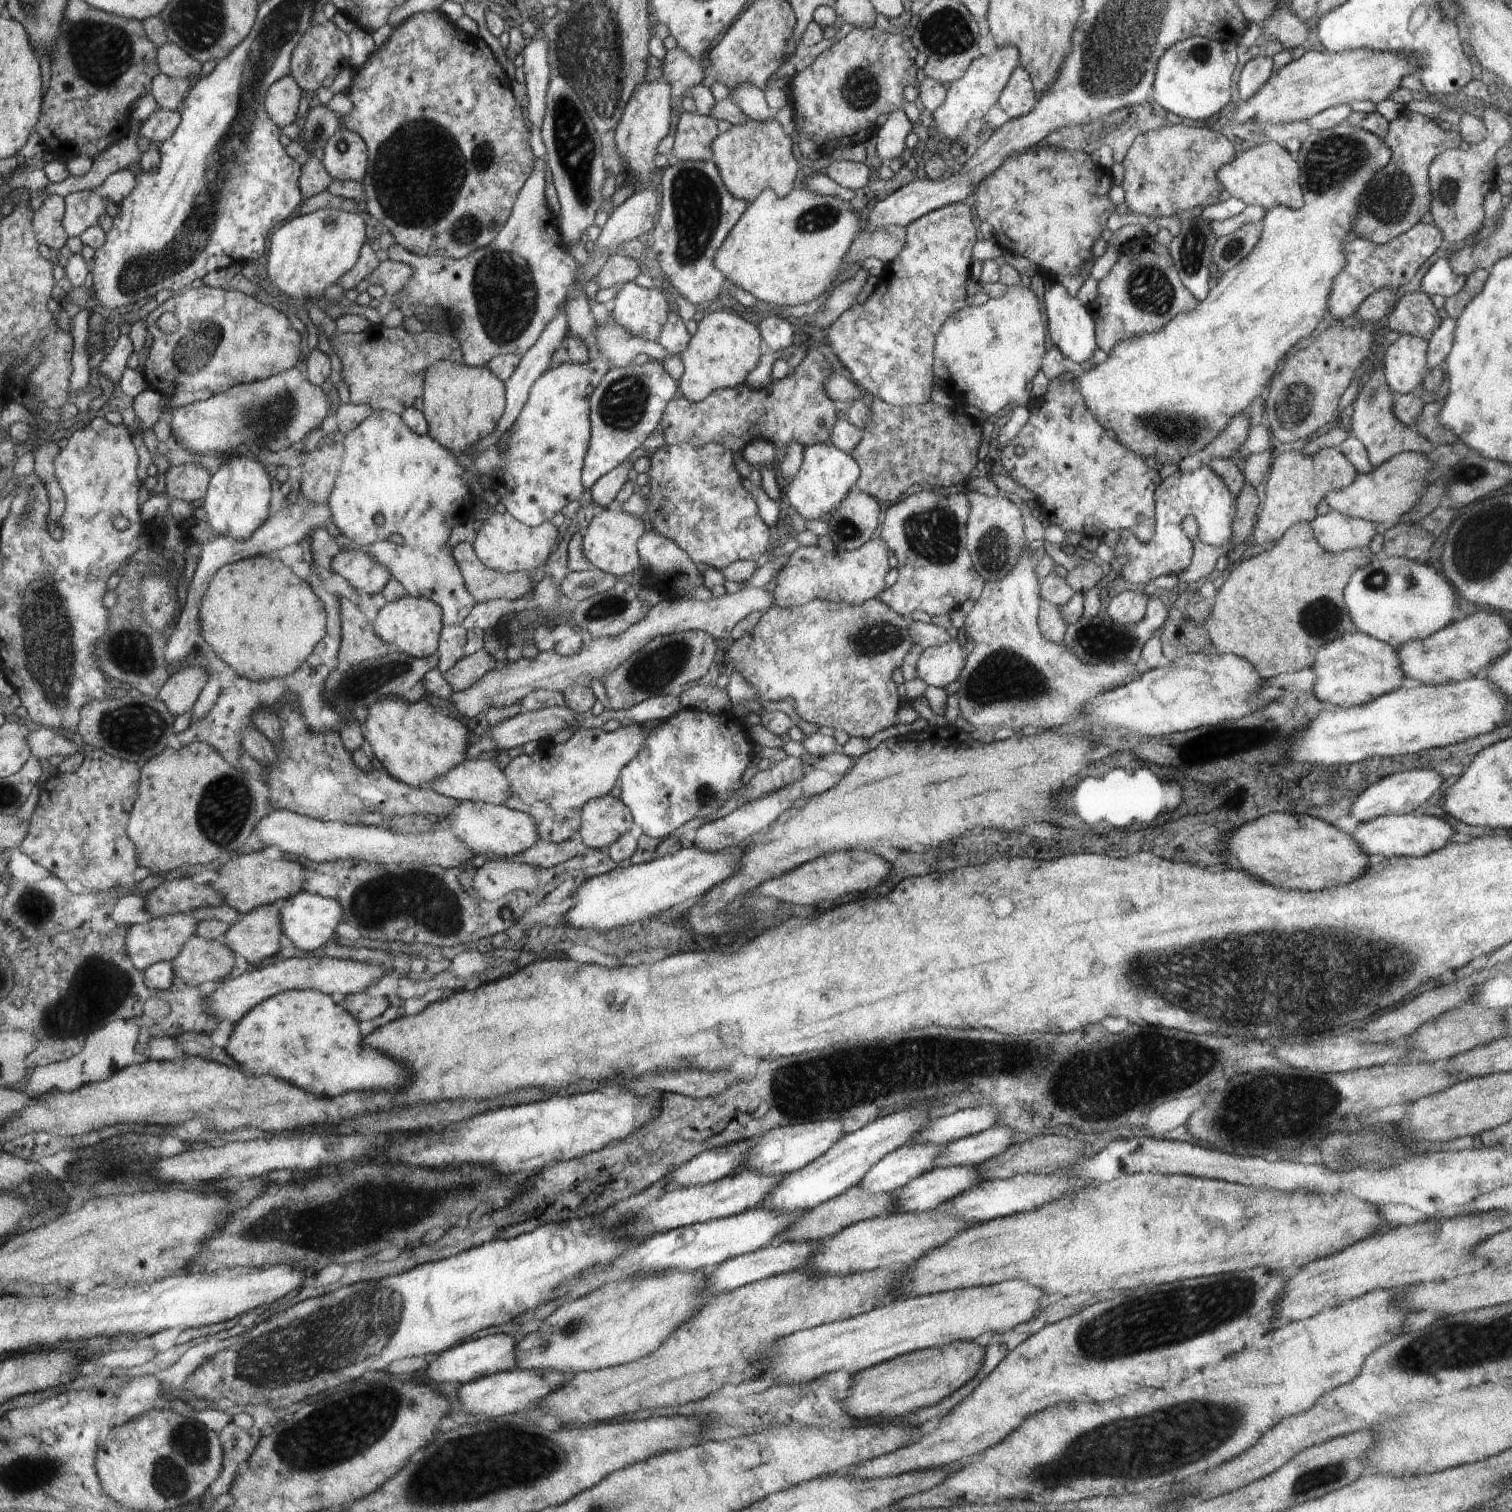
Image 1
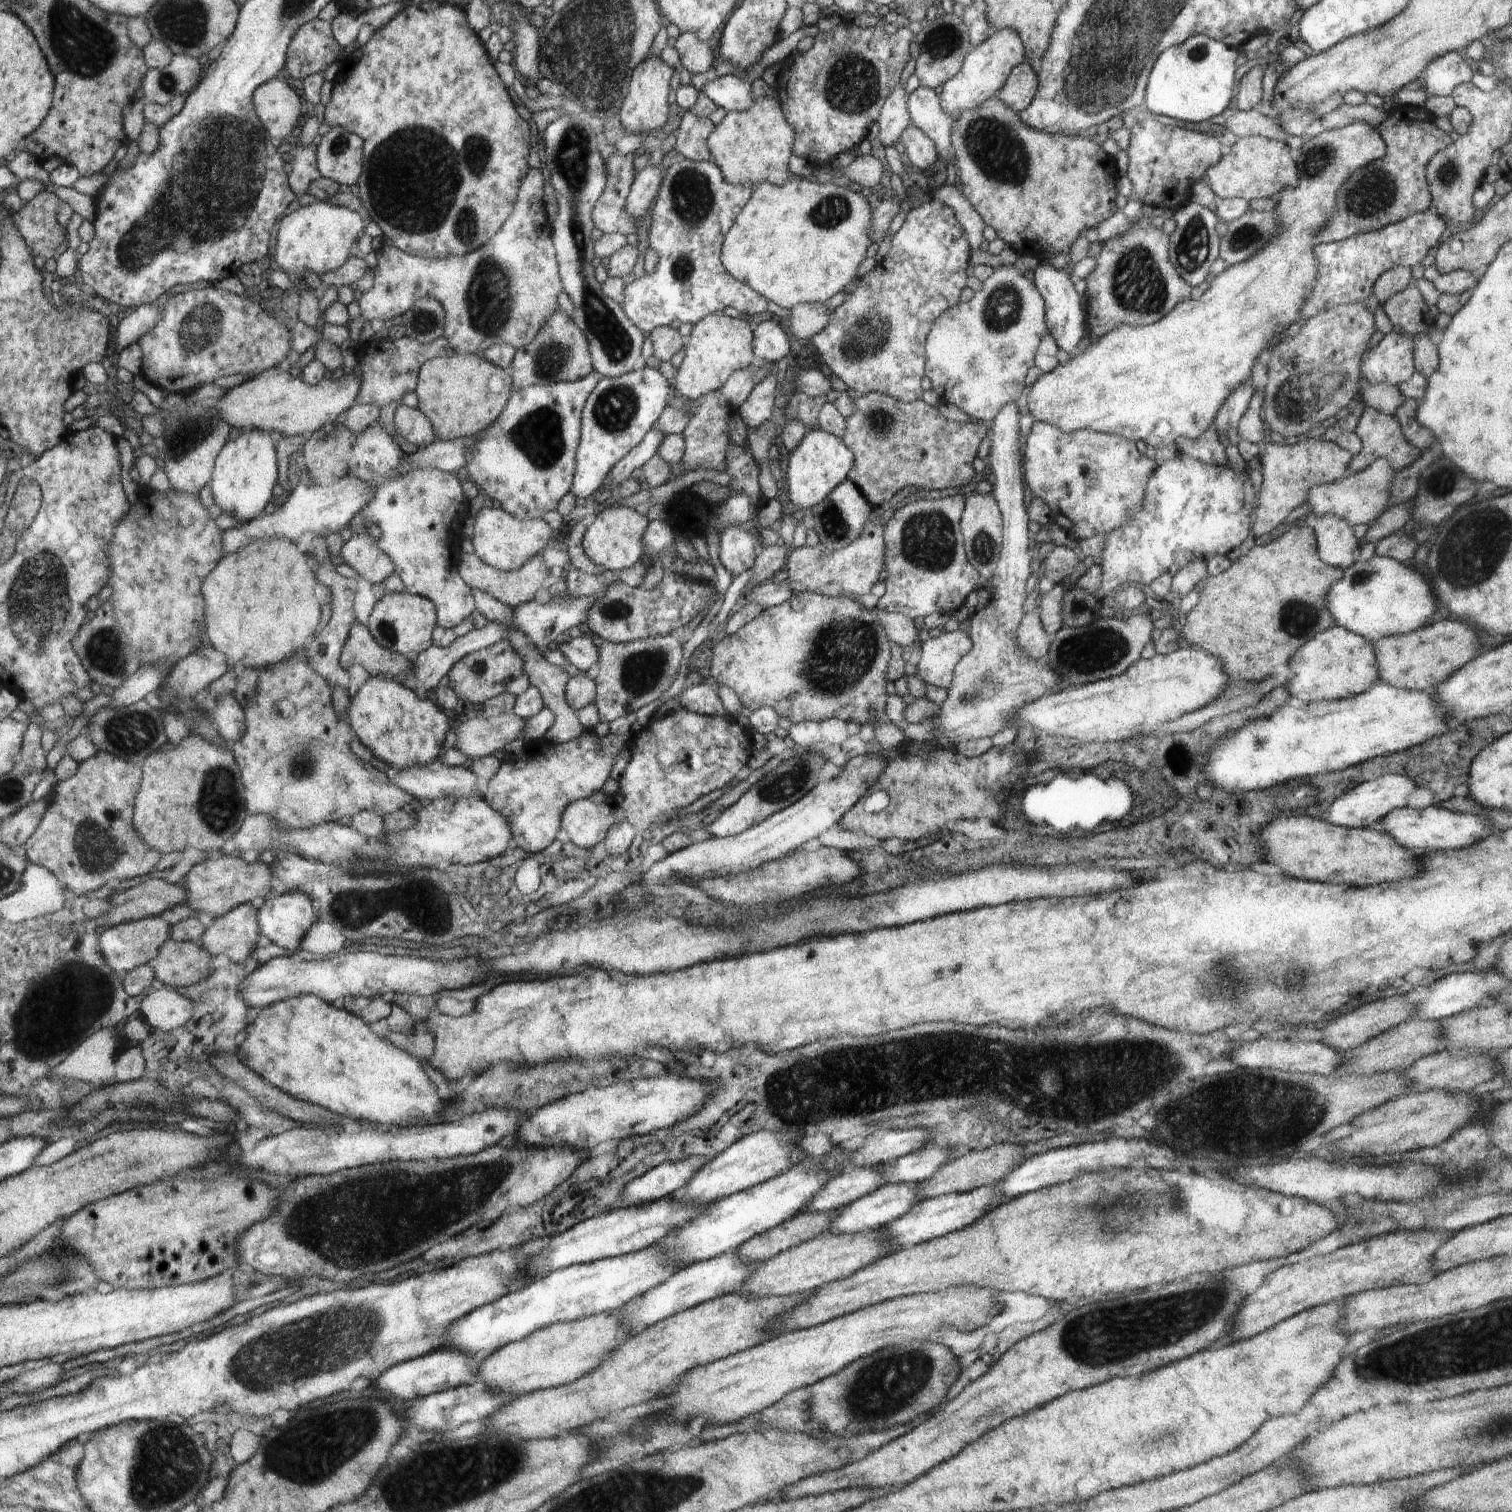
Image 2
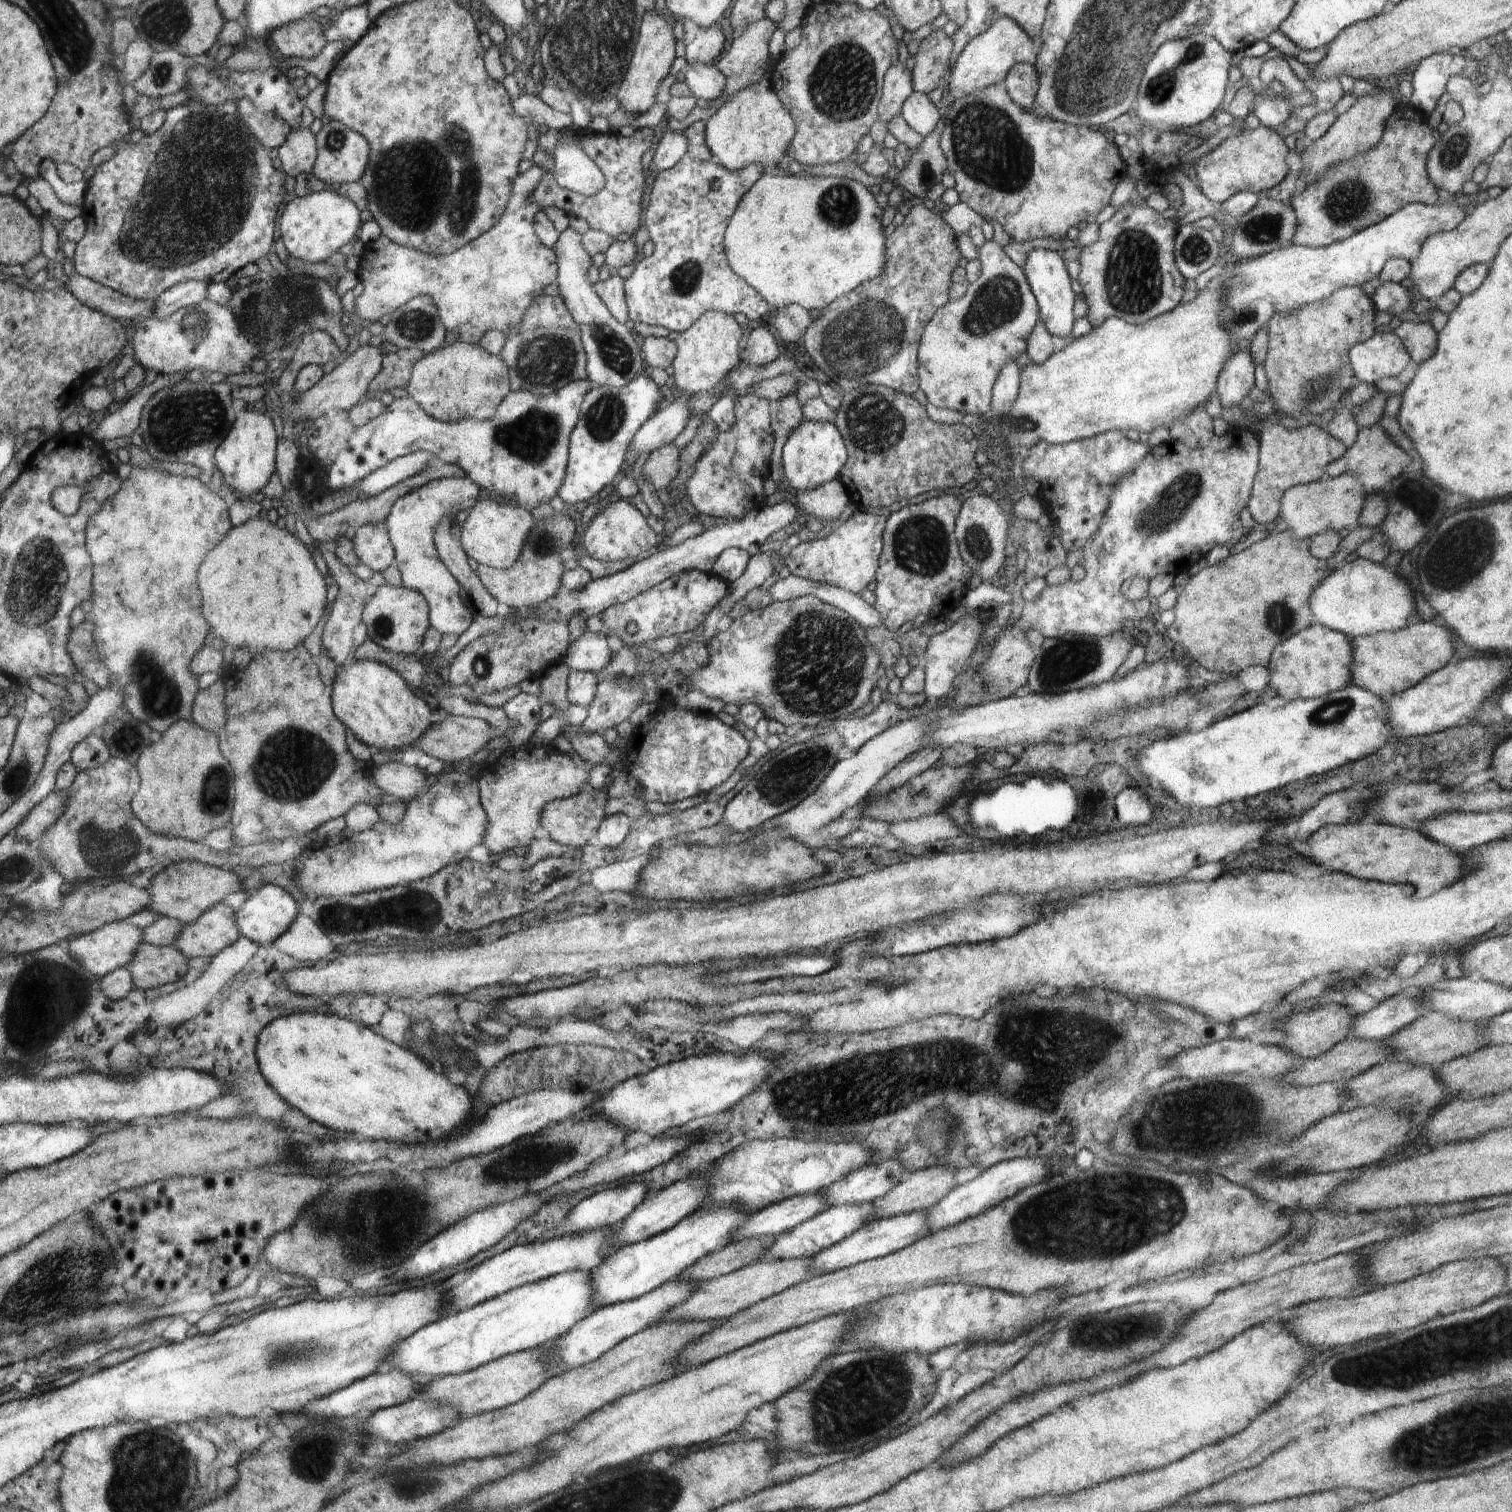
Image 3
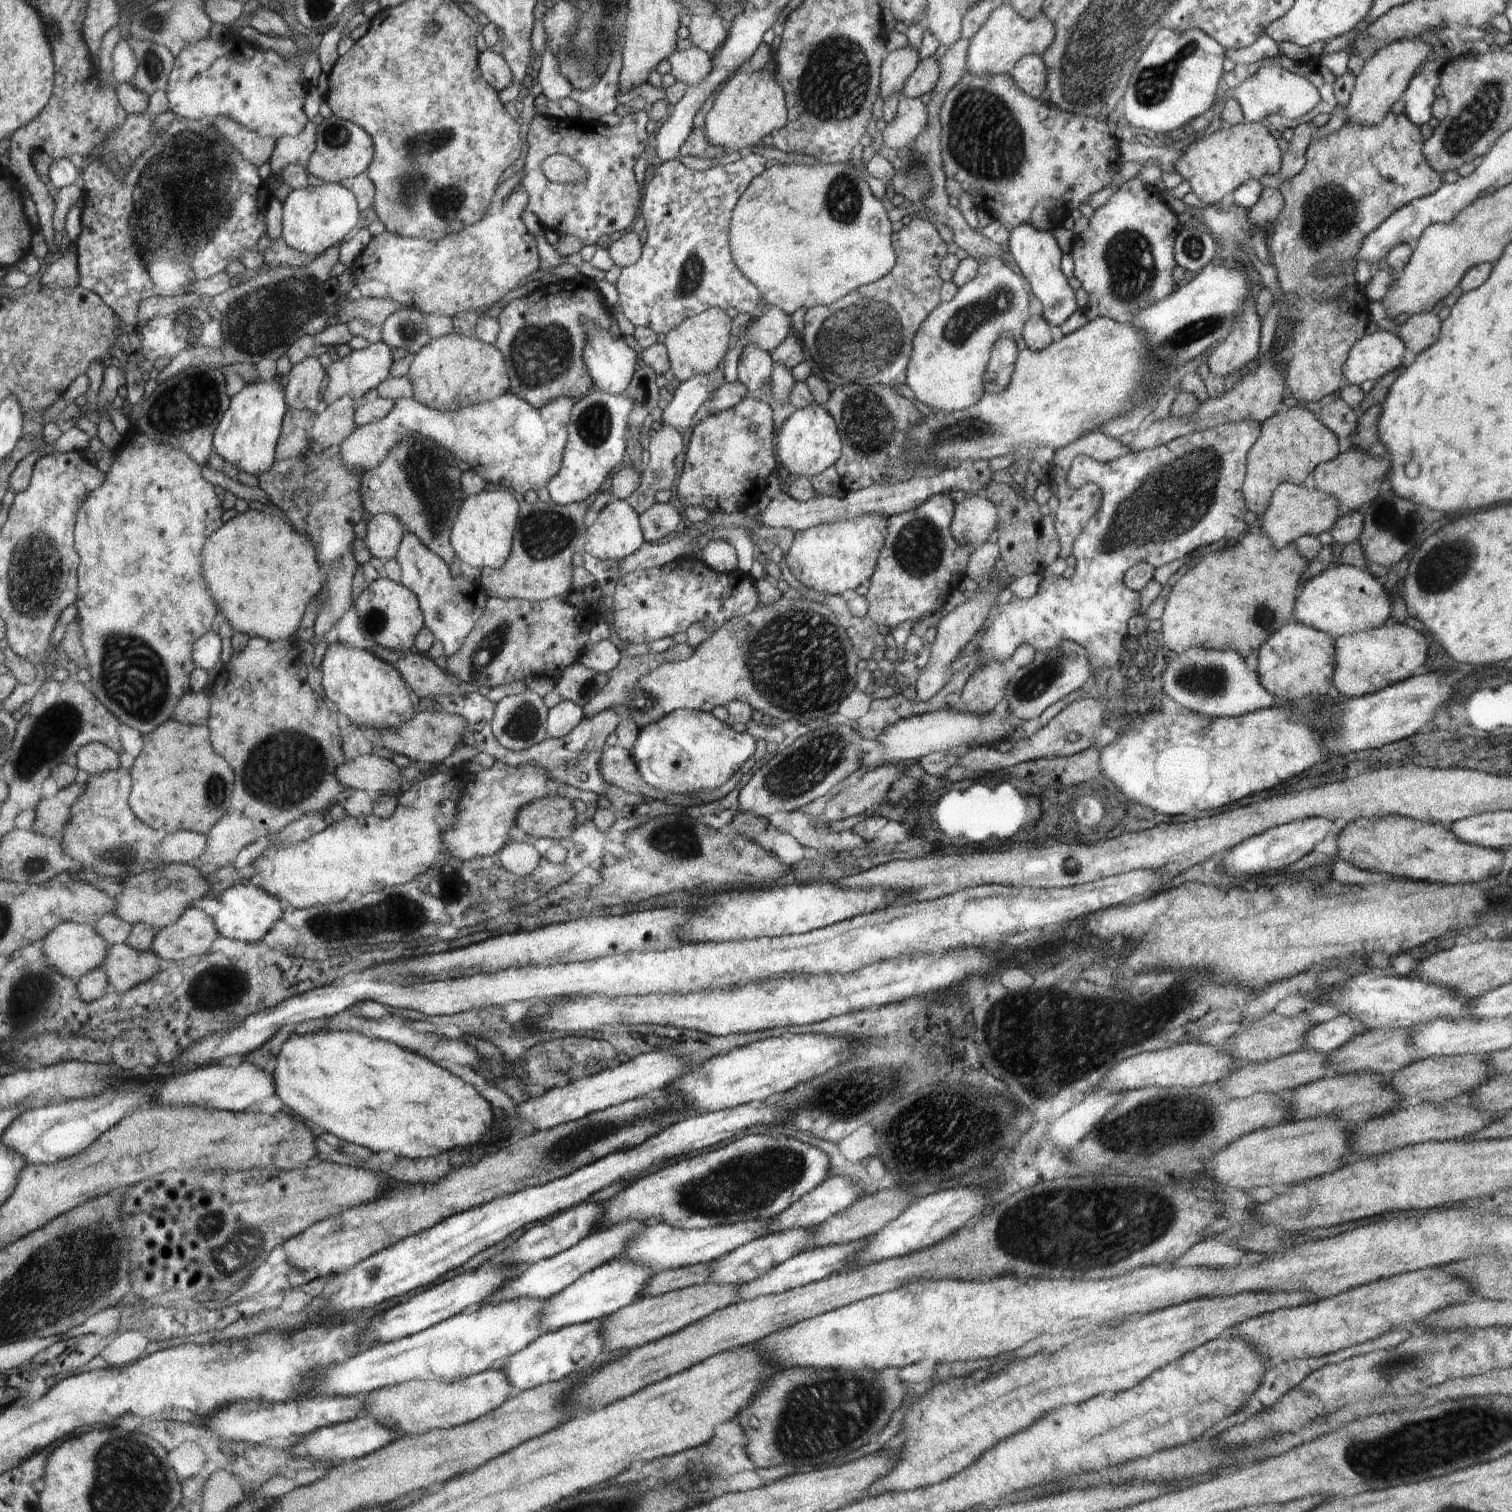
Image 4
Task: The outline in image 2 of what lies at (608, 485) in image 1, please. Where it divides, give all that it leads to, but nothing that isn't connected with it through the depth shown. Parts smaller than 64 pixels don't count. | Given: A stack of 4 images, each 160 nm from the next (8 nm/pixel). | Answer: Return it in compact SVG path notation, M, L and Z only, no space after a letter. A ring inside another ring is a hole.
M654 427L644 436L644 439L640 444L636 444L635 448L632 448L631 452L628 452L627 456L624 456L620 463L617 463L612 471L612 474L608 476L612 480L615 489L617 490L619 485L629 478L636 470L646 464L646 462L652 457L657 455L657 450L660 444L664 440L666 434L660 434L658 430L654 430Z

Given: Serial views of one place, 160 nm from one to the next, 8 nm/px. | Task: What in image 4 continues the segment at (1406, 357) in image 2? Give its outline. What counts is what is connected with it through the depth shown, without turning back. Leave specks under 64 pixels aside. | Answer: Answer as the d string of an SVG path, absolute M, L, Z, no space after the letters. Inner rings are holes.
M1372 328L1350 349L1342 367L1343 377L1350 385L1382 378L1404 366L1405 344L1393 332Z

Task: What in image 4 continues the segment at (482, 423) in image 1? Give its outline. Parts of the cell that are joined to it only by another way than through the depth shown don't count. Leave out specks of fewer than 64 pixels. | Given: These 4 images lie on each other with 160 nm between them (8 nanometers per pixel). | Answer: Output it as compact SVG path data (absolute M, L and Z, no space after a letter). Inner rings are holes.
M450 333L442 338L432 339L415 355L410 368L413 399L440 411L457 411L481 402L488 402L510 392L509 366L503 353L495 345Z

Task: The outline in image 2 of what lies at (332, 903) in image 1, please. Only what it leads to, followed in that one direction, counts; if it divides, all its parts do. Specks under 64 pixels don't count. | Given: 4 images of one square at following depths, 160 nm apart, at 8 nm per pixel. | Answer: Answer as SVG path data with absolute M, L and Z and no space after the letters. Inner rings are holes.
M297 891L274 894L258 910L260 935L290 951L301 950L307 930L319 920L319 910L306 893Z

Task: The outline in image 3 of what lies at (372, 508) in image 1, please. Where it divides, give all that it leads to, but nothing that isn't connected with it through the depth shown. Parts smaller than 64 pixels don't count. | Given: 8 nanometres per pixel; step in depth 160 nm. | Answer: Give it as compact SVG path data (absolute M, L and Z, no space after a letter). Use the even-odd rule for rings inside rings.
M444 477L433 480L427 485L415 488L412 492L407 492L398 497L398 500L390 507L390 512L385 518L388 536L395 549L394 566L401 572L403 586L407 589L412 589L421 592L427 599L430 605L430 623L441 635L457 634L462 635L468 627L471 626L474 620L474 610L470 610L465 606L462 600L462 585L452 576L452 573L447 569L438 556L438 551L434 547L434 530L438 526L438 522L442 518L455 517L460 510L470 510L476 504L478 498L478 485L470 477L464 479Z

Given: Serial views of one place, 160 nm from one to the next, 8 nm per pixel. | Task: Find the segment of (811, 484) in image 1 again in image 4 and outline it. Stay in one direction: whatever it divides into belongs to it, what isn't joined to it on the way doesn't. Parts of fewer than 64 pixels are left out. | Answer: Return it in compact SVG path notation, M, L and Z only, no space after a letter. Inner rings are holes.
M812 403L809 407L798 409L784 422L778 436L778 460L796 476L810 478L824 472L834 465L841 455L841 442L834 418L824 406Z

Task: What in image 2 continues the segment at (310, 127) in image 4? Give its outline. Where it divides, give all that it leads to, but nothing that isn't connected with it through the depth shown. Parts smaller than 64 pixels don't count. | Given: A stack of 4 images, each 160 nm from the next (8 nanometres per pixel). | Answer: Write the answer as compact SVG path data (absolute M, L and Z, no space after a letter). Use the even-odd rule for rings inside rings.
M296 146L288 150L291 188L297 196L302 196L310 191L310 185L322 177L316 168L316 150L315 146Z

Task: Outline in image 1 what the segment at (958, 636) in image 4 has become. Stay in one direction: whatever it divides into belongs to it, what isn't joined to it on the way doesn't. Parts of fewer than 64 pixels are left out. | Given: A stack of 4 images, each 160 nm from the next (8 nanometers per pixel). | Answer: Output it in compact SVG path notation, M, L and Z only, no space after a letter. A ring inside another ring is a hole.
M959 639L944 642L942 646L928 647L920 654L916 671L917 678L924 680L926 685L945 689L956 681L966 667L967 654Z

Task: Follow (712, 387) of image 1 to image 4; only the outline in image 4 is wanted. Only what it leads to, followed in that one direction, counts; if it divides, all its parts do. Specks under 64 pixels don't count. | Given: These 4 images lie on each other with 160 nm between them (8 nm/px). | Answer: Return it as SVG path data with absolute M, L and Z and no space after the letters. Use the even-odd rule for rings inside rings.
M712 307L699 315L691 316L684 320L679 327L672 329L667 335L664 344L667 355L671 359L671 369L674 376L682 381L687 381L696 375L707 375L712 370L718 369L722 358L726 358L728 340L730 340L732 320L724 309Z

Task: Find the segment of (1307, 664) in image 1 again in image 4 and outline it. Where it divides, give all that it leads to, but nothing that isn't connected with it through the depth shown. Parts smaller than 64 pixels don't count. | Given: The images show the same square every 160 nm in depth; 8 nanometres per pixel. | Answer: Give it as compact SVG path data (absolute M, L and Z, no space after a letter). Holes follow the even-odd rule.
M1245 532L1245 534L1238 540L1235 547L1230 547L1226 545L1223 550L1217 550L1210 552L1202 558L1202 561L1198 566L1194 566L1191 570L1188 570L1178 582L1175 583L1175 586L1172 588L1167 588L1165 591L1166 604L1164 612L1160 619L1162 619L1162 636L1163 643L1168 646L1170 650L1174 650L1178 654L1183 653L1189 648L1205 648L1208 650L1215 651L1234 651L1238 653L1241 657L1248 658L1248 656L1258 656L1259 648L1261 644L1270 636L1270 634L1278 632L1284 625L1286 625L1288 620L1292 618L1292 615L1295 614L1295 602L1302 588L1301 574L1304 572L1304 569L1307 567L1307 562L1301 554L1298 554L1295 544L1289 544L1287 547L1277 549L1272 542L1272 539L1266 533L1260 534L1251 534Z

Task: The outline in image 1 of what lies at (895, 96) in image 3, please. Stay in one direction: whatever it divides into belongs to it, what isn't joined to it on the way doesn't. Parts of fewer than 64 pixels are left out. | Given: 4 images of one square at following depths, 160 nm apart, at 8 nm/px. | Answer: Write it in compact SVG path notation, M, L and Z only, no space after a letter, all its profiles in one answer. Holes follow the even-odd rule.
M896 109L889 114L888 120L877 131L876 152L882 158L882 162L889 163L894 158L902 160L900 154L906 148L904 140L910 134L910 130L912 124L902 110Z

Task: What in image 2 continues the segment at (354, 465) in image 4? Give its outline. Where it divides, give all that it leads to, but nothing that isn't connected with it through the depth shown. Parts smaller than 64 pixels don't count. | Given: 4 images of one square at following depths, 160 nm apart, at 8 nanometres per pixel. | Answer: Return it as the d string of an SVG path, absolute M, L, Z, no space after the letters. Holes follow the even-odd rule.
M595 370L584 379L574 382L558 382L527 387L513 391L510 402L499 419L489 428L484 428L476 442L470 444L464 464L469 476L480 485L490 498L498 500L502 509L520 519L542 519L542 516L558 506L562 496L570 492L572 474L576 468L576 448L580 442L582 412L595 387L602 377ZM398 406L394 414L394 427L402 438L420 447L441 440L430 418L424 416L418 408Z

